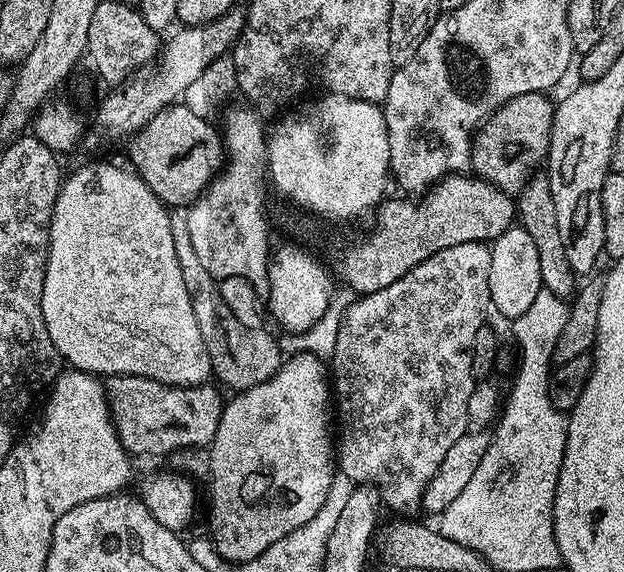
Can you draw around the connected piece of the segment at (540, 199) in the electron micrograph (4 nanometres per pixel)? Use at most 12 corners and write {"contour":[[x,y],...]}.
{"contour":[[548,172],[516,194],[515,217],[539,250],[543,288],[572,298],[579,281],[555,216]]}

